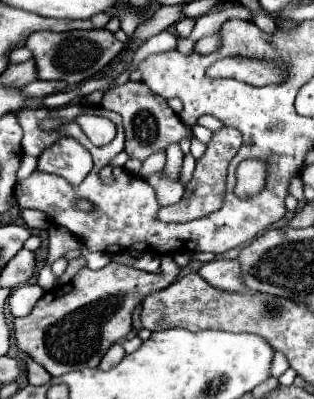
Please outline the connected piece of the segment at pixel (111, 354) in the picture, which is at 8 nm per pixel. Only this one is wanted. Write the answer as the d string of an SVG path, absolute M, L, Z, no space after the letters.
M113 344L113 346L107 350L107 354L103 356L99 368L101 368L101 370L109 370L109 368L117 366L117 364L123 360L123 356L125 356L123 346L121 346L121 344Z

